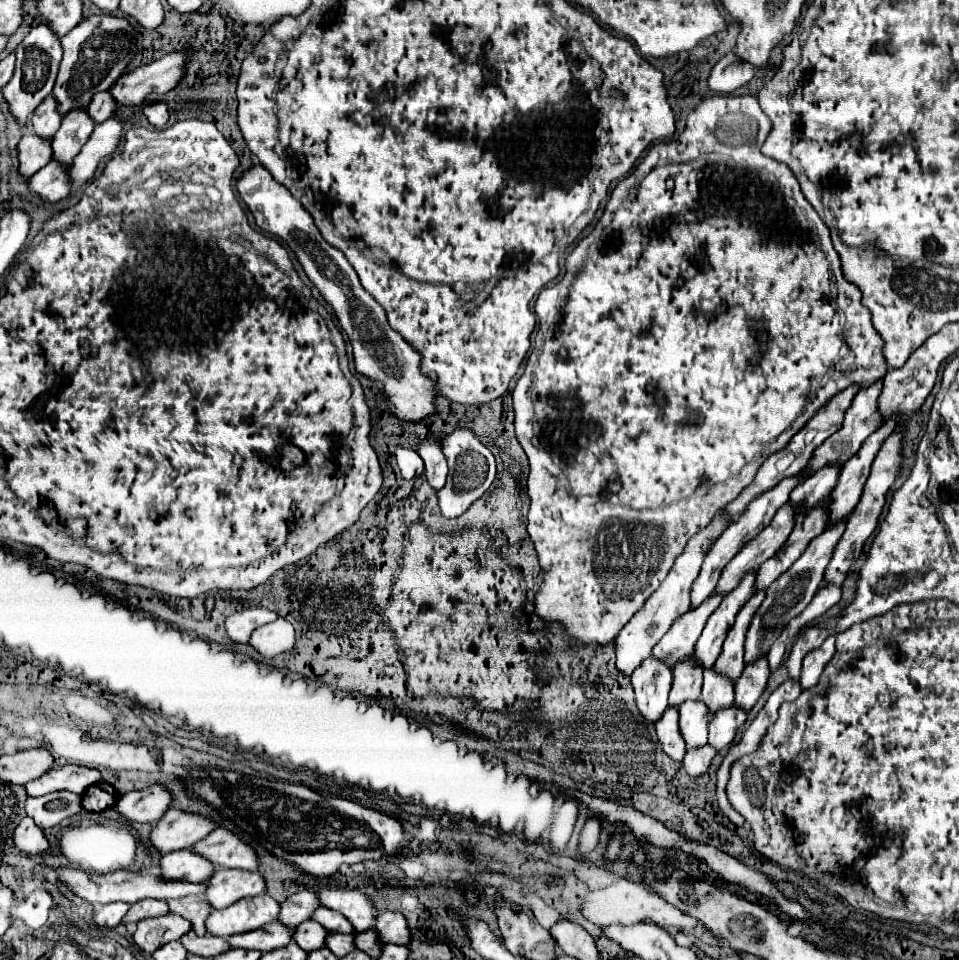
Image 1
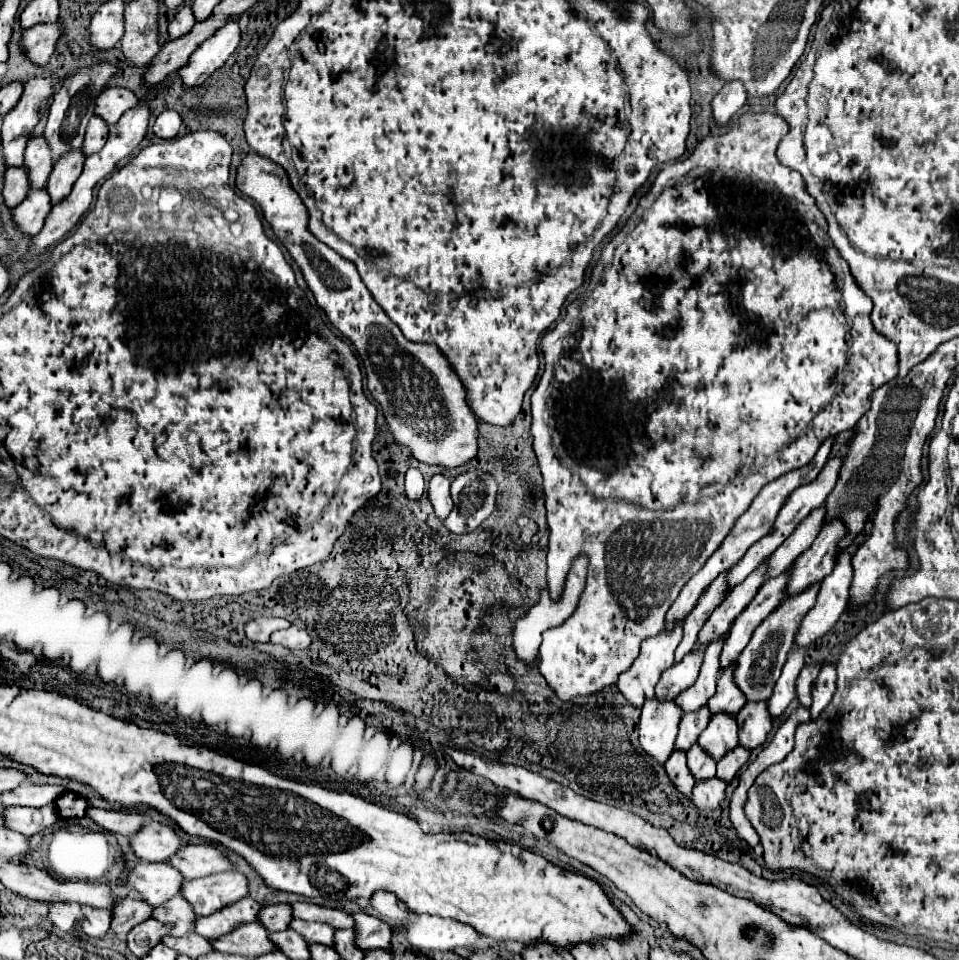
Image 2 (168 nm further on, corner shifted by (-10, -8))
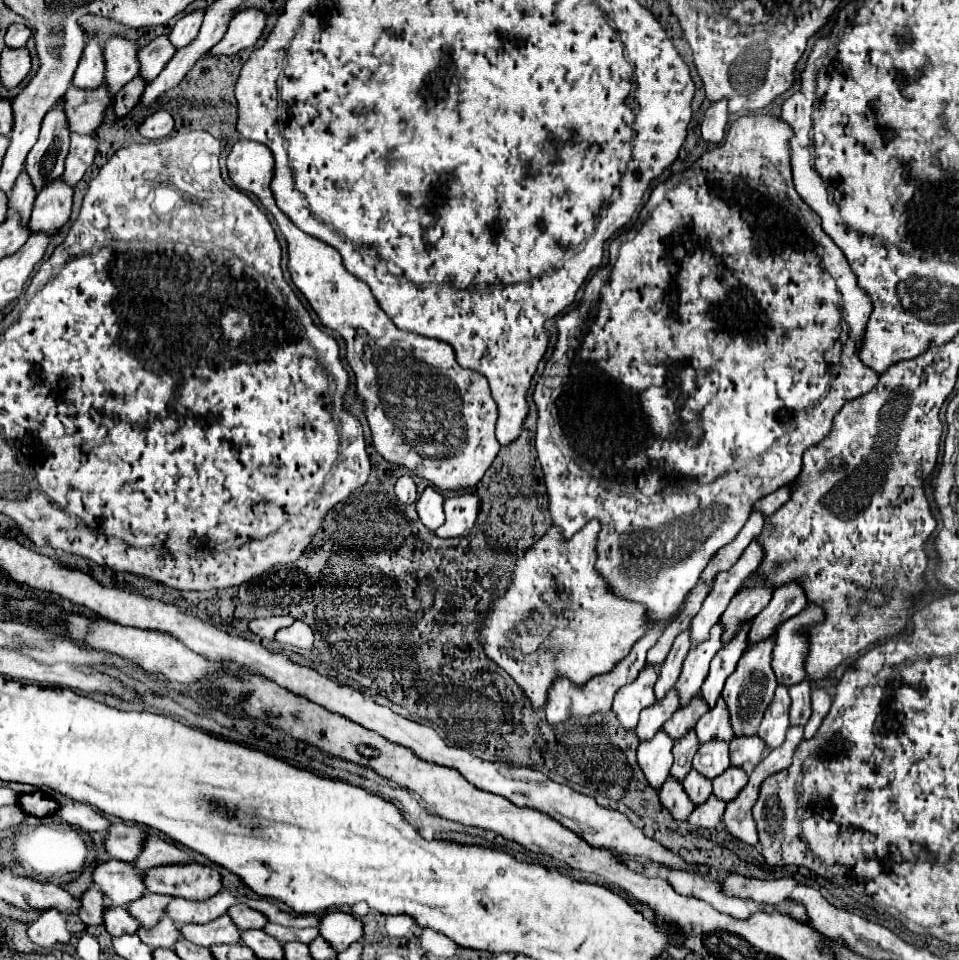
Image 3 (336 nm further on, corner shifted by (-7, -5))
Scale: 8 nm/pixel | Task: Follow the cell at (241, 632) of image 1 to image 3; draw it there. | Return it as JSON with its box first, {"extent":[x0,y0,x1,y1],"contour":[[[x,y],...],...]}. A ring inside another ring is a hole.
{"extent":[248,616,294,638],"contour":[[[272,616],[272,618],[252,620],[252,622],[248,624],[248,628],[250,628],[256,636],[260,636],[260,638],[274,638],[276,630],[280,630],[280,628],[292,624],[292,622],[294,622],[294,618],[290,618],[290,616]]]}

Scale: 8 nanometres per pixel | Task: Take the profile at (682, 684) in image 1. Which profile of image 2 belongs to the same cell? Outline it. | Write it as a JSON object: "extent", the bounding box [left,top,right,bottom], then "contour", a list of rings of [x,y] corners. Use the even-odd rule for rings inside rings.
{"extent":[677,707,709,751],"contour":[[[701,707],[695,713],[687,713],[681,717],[679,723],[679,735],[677,735],[677,749],[679,751],[687,751],[701,735],[701,731],[707,727],[709,723],[709,711],[707,707]]]}

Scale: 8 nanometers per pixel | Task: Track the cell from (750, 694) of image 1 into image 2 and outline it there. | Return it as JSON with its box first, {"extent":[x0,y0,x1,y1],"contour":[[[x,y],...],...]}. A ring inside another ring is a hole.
{"extent":[737,701,773,751],"contour":[[[765,701],[747,703],[737,713],[737,725],[739,725],[739,745],[741,747],[747,747],[749,751],[761,747],[773,727]]]}

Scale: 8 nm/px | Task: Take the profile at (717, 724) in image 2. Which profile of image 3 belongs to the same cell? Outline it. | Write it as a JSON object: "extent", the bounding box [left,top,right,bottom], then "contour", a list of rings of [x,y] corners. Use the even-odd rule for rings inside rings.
{"extent":[694,740,730,778],"contour":[[[710,740],[706,744],[700,744],[696,756],[694,756],[694,768],[704,774],[706,778],[716,778],[724,768],[730,766],[730,752],[728,742],[724,740]]]}

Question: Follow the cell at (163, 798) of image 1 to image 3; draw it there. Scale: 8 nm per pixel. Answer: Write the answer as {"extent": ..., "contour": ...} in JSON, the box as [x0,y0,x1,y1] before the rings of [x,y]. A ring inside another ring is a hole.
{"extent":[56,800,110,832],"contour":[[[66,800],[62,804],[62,808],[58,808],[56,816],[64,818],[68,824],[86,830],[86,832],[108,832],[110,830],[110,820],[104,818],[102,814],[98,814],[92,806],[88,804],[80,804],[74,800]]]}

